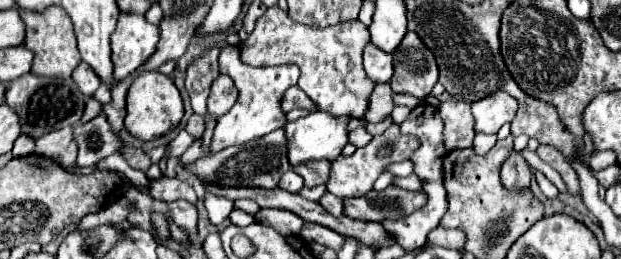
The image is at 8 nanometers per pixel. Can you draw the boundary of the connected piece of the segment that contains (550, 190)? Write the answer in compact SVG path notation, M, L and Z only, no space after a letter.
M530 166L530 170L536 174L536 180L538 180L538 186L542 186L544 188L544 194L548 196L548 198L556 198L558 196L558 188L542 174L542 172L538 172L534 166Z

